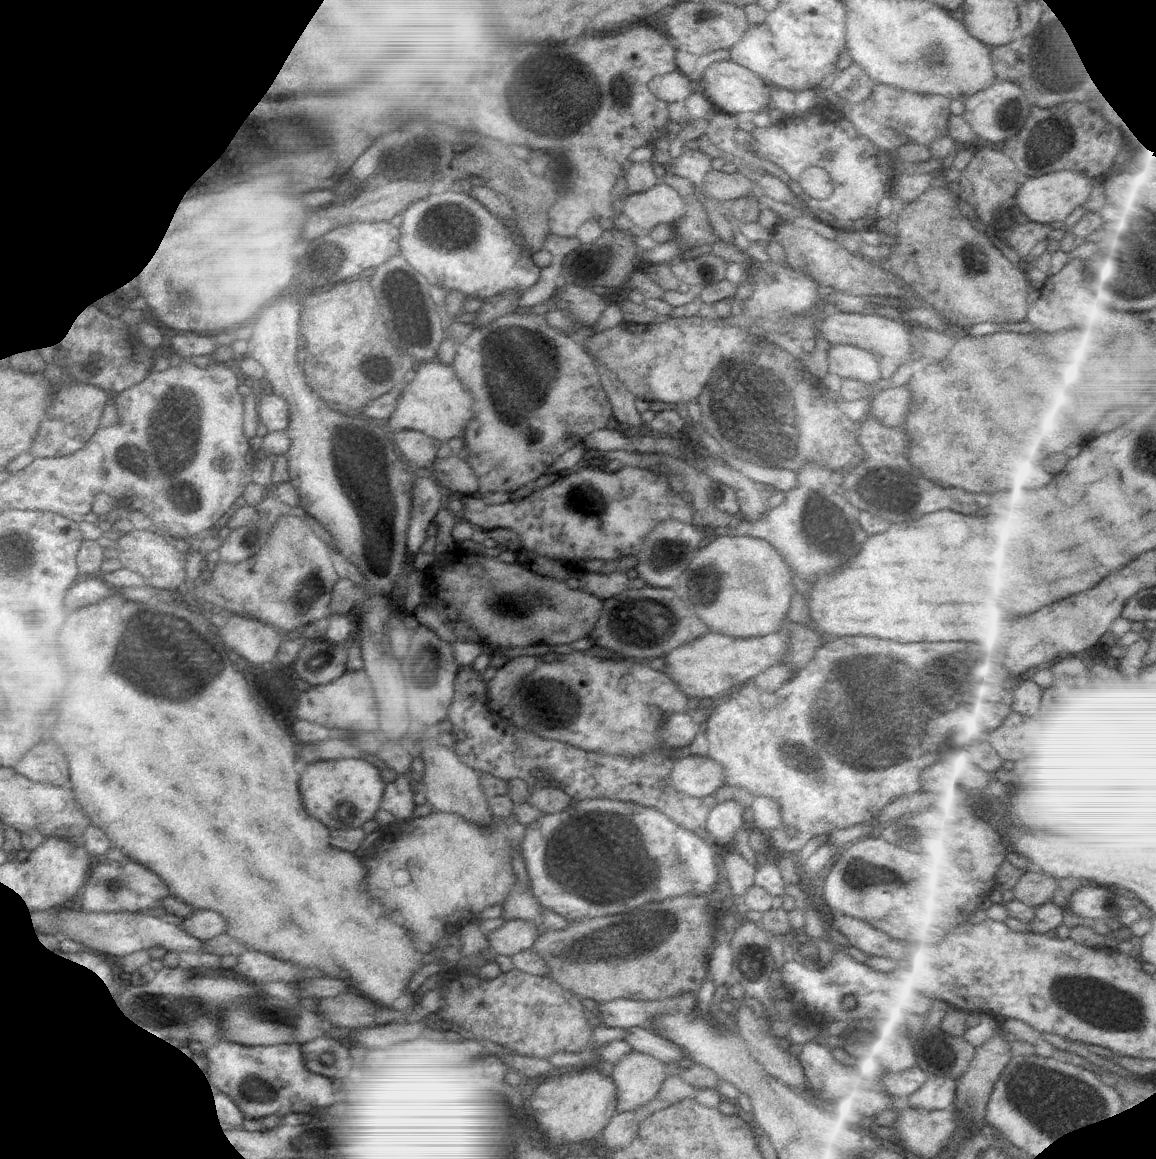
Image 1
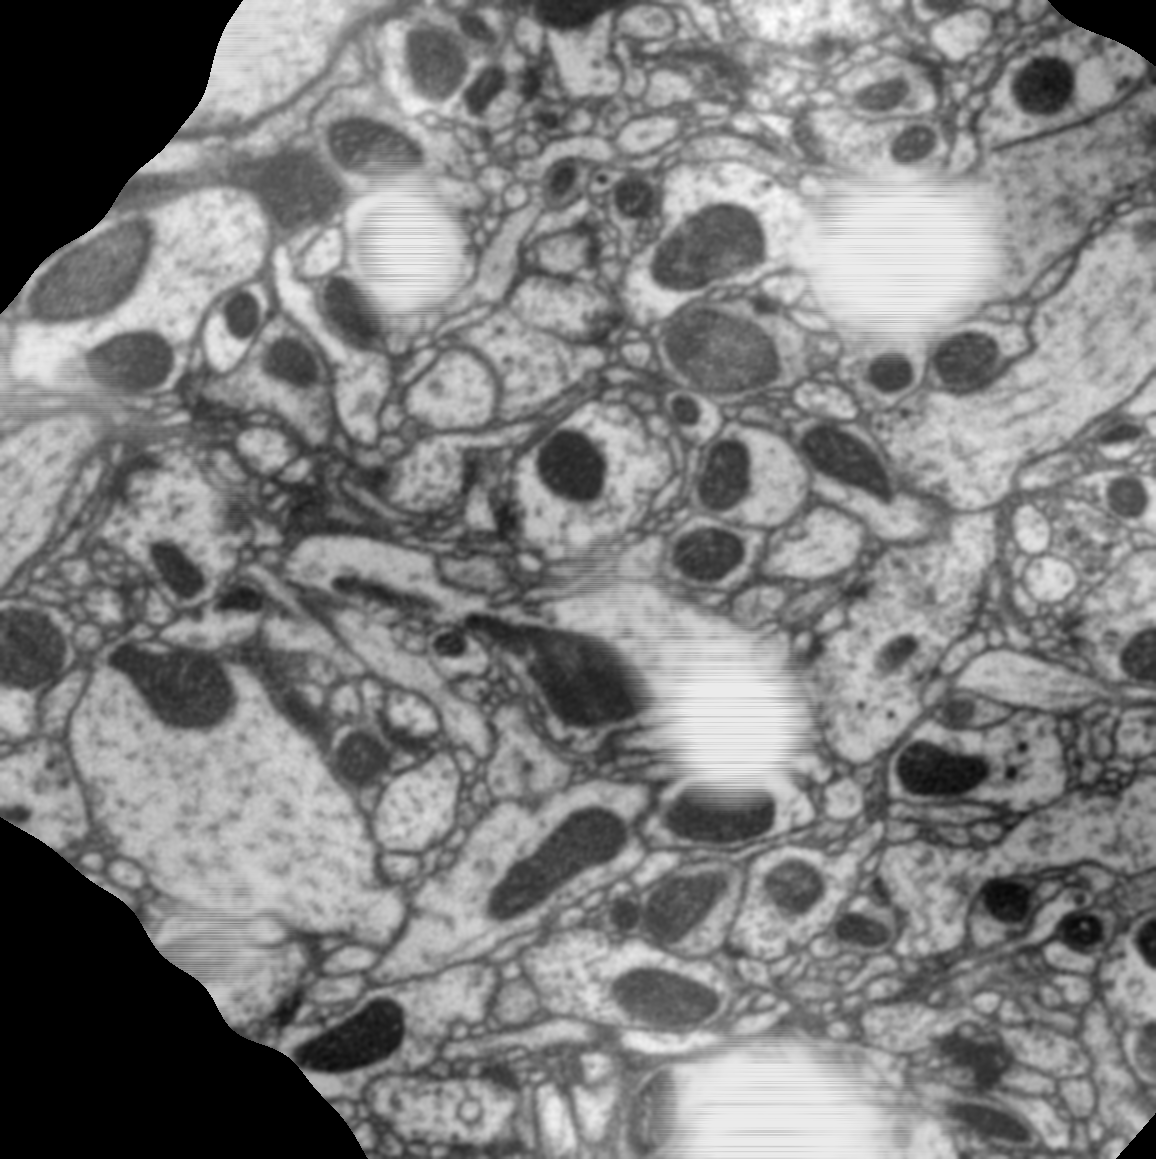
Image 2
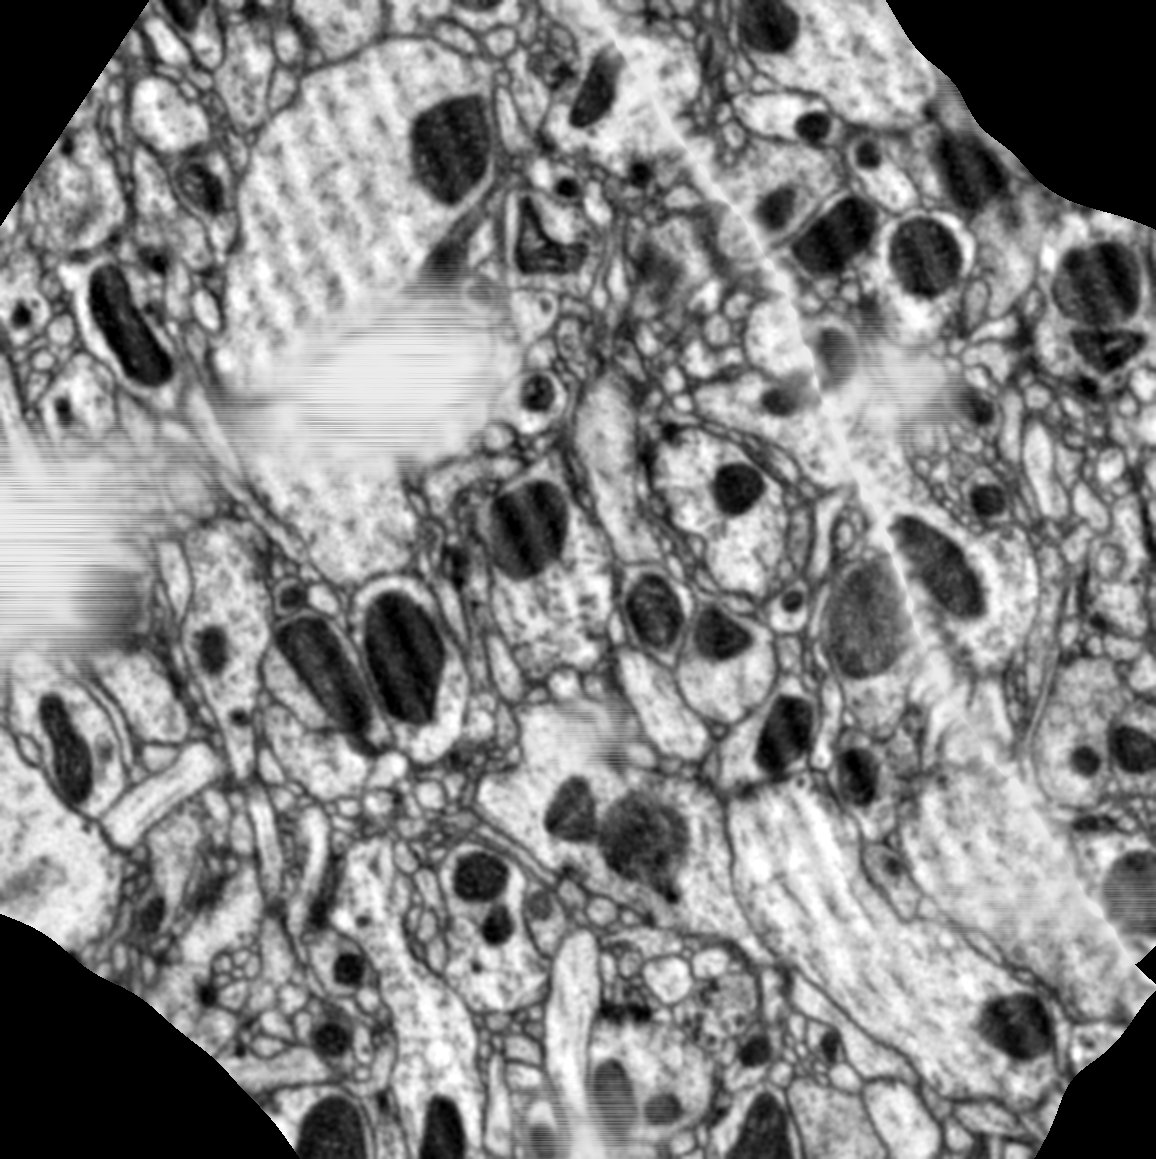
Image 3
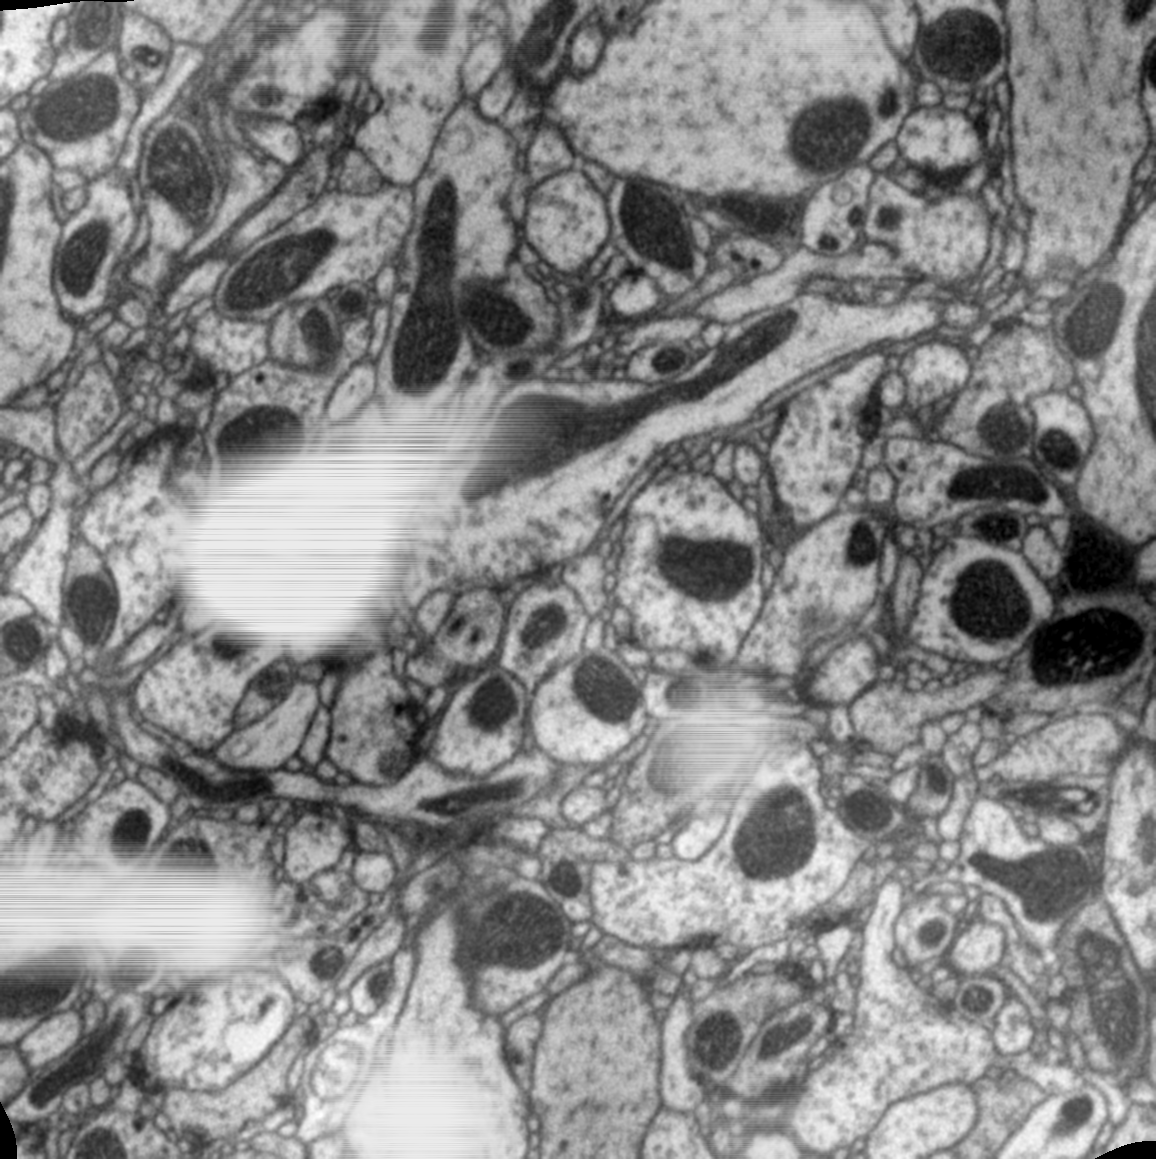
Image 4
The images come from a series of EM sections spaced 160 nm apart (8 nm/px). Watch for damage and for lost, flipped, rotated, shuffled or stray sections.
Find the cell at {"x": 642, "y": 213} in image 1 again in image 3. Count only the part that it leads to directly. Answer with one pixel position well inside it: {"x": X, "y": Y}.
{"x": 1038, "y": 455}

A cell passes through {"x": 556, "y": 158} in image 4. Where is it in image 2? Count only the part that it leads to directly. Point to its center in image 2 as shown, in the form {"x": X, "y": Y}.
{"x": 396, "y": 867}

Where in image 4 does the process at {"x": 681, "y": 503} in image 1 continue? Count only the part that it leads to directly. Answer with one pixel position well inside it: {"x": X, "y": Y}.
{"x": 691, "y": 574}

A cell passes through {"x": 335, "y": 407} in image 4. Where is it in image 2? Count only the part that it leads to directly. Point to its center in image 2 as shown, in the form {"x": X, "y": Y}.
{"x": 659, "y": 863}

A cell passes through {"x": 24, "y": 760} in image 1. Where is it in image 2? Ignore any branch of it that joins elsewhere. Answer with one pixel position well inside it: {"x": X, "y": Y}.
{"x": 125, "y": 873}

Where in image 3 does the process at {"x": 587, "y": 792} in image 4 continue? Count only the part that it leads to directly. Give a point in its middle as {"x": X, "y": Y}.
{"x": 830, "y": 696}

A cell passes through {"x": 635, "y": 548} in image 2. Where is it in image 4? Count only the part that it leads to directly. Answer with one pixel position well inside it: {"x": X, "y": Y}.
{"x": 585, "y": 574}

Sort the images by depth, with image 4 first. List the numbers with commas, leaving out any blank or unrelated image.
4, 2, 3, 1

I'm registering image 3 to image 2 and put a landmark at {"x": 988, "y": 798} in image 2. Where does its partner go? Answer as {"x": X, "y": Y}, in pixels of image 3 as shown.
{"x": 450, "y": 944}

